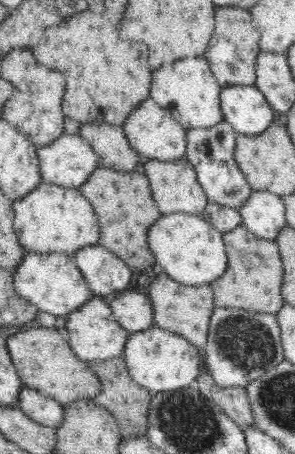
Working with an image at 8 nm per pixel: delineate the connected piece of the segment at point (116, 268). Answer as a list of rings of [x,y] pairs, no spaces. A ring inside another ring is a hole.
[[[99,243],[78,249],[72,258],[96,297],[109,299],[128,290],[133,270]]]

